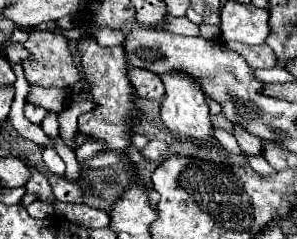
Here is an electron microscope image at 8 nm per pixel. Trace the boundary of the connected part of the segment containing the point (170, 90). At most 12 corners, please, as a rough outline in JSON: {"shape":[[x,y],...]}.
{"shape":[[161,73],[161,121],[169,131],[215,141],[201,87]]}

